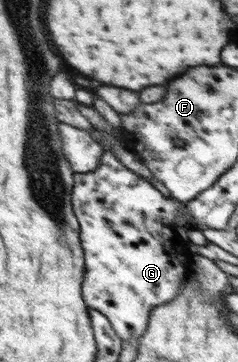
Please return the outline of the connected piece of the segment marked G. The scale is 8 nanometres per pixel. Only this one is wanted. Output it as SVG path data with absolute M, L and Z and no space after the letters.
M112 149L104 151L96 170L74 174L72 208L79 222L79 238L85 258L81 286L84 302L88 308L94 308L106 316L122 342L140 339L147 330L152 309L174 299L180 291L180 283L193 268L191 259L184 255L180 236L175 231L176 218L184 216L184 220L188 220L193 227L196 219L187 211L185 203L162 195L150 181L124 166Z

